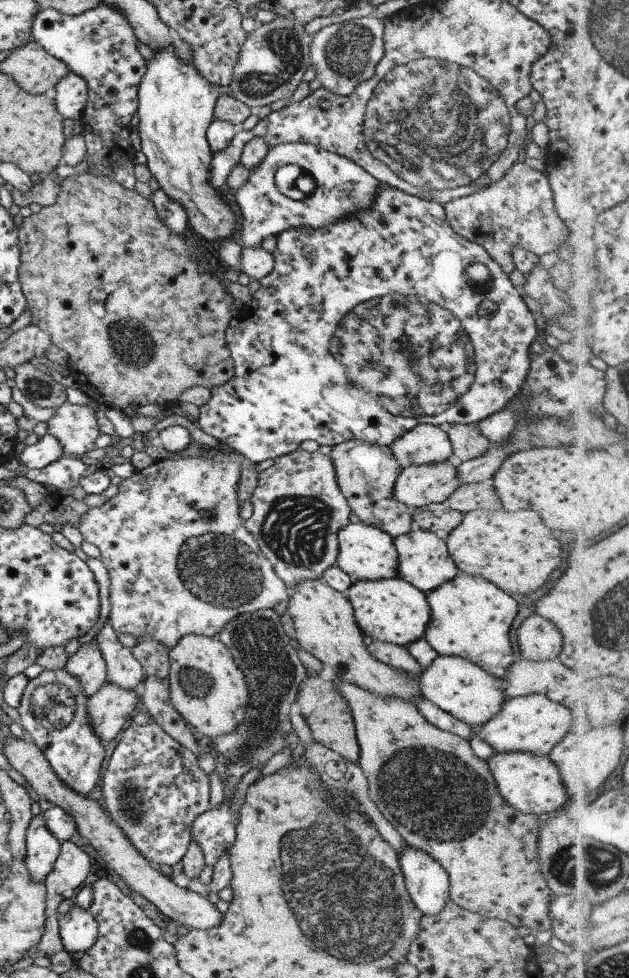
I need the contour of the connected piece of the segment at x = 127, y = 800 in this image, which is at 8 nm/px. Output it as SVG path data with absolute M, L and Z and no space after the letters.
M153 720L143 725L129 722L123 729L101 778L101 806L128 841L155 869L159 864L173 866L180 862L191 841L193 819L209 808L208 776L197 765L196 756L173 740Z

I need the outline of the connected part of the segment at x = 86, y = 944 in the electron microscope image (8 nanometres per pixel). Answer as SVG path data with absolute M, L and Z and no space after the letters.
M73 902L71 909L58 920L58 935L62 947L74 958L93 946L97 925L88 910L81 910Z

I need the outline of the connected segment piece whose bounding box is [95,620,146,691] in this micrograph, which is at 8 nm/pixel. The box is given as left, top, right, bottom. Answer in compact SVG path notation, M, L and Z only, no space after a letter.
M109 620L96 634L95 640L106 664L107 682L133 691L146 674L131 651L119 642Z

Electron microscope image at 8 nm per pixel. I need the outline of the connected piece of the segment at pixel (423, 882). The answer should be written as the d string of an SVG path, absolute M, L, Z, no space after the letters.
M404 844L398 863L406 891L422 915L433 916L449 900L448 874L424 850Z

